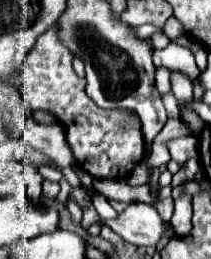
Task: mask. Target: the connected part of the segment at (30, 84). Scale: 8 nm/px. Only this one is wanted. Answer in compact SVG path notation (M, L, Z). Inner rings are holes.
M54 27L38 39L38 43L28 51L26 61L20 65L20 75L24 81L24 95L28 99L30 109L50 109L58 115L66 129L66 139L70 143L70 149L74 153L74 159L80 169L84 169L88 175L96 179L126 179L130 171L144 159L144 137L142 137L142 125L138 119L130 117L126 111L106 111L96 107L92 99L86 95L86 81L80 79L72 69L72 55L66 51L62 43L58 43L58 35Z

